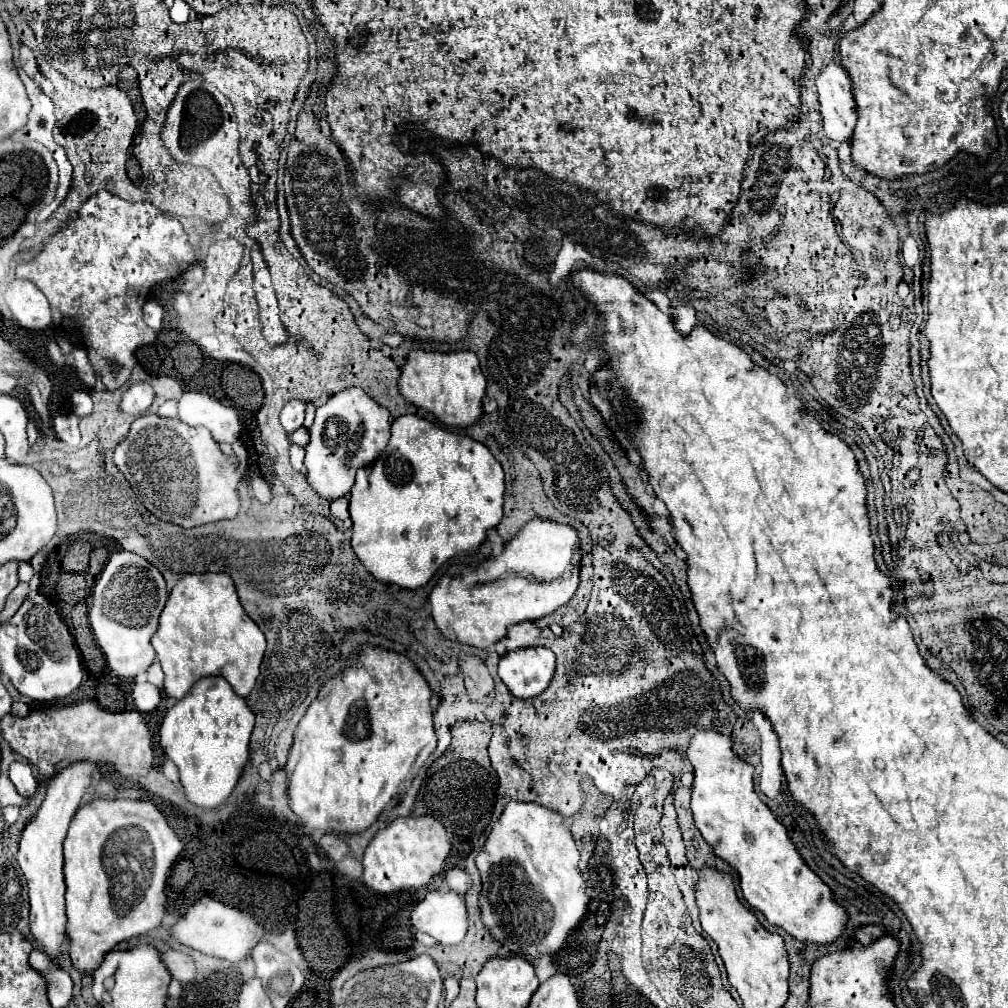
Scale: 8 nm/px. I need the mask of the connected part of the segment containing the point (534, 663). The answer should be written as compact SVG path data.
M519 647L499 661L499 677L519 699L537 697L555 673L555 655L547 647Z

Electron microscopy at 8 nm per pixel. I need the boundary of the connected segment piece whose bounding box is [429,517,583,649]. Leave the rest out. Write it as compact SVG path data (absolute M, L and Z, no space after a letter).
M531 519L527 521L503 547L499 557L489 557L479 567L457 567L453 565L435 585L429 601L433 605L433 619L439 631L451 639L471 647L491 647L507 635L507 629L521 621L537 621L559 607L567 605L579 587L579 571L581 571L581 549L577 529L565 523L549 521L549 519Z

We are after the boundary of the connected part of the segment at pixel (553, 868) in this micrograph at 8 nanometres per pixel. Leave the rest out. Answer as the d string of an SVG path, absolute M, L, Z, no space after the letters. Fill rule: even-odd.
M509 801L501 819L493 825L487 835L485 847L477 855L477 869L481 873L483 891L479 897L481 919L493 939L505 945L511 953L533 959L543 953L559 951L569 933L581 923L587 915L587 895L583 889L583 877L579 873L579 851L571 837L571 831L565 825L565 817L553 809L547 809L537 803Z

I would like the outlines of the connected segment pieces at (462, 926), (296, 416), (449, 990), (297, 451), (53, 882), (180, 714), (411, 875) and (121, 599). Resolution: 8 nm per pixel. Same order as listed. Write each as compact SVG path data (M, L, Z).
M429 891L413 909L411 923L429 933L437 943L455 945L468 928L465 899L455 891Z
M289 401L281 411L281 425L285 427L287 433L293 433L295 429L303 427L303 417L305 417L305 403Z
M455 975L445 979L445 997L447 997L447 1005L451 1005L451 1001L459 995L459 979Z
M291 445L291 465L293 465L293 469L305 473L303 459L305 459L305 449L299 447L299 445Z
M77 761L63 771L59 771L47 787L45 801L35 817L27 823L19 843L17 861L23 869L23 875L29 885L29 903L31 903L31 933L35 943L51 957L59 953L59 945L65 939L65 881L63 881L63 841L67 835L69 821L73 819L79 803L91 785L91 775L97 769L91 761Z
M203 677L167 711L159 743L179 769L185 797L199 807L219 807L235 789L249 763L249 739L255 715L223 677Z
M399 817L379 831L363 853L363 881L379 893L395 893L401 889L419 889L427 885L441 869L451 851L447 829L433 817Z
M113 553L89 603L89 623L97 645L107 657L107 667L125 679L133 679L145 673L155 661L155 649L151 647L151 637L159 627L159 615L167 603L167 589L161 571L135 553Z

